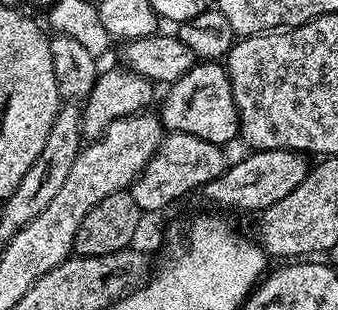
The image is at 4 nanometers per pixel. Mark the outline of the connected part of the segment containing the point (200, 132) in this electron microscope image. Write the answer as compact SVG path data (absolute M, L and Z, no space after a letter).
M197 61L183 77L168 84L159 118L166 132L178 131L191 137L206 139L208 143L223 144L238 138L239 124L235 97L231 93L229 72L220 62Z

